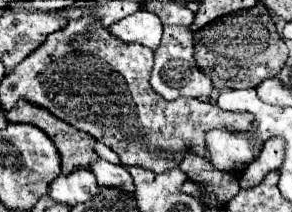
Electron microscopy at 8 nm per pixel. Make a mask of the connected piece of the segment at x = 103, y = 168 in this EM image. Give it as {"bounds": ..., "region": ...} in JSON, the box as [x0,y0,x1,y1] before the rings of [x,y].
{"bounds":[90,157,134,193],"region":[[[98,157],[94,163],[90,163],[90,169],[96,175],[98,185],[122,187],[126,193],[134,193],[132,175],[128,173],[128,169],[124,165],[114,165],[114,163]]]}

